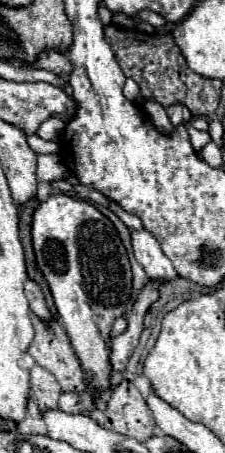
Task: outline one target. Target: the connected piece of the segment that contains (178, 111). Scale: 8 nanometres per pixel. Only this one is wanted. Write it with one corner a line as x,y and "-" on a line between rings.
175,103
175,105
167,107
167,115
169,115
169,119
171,119
173,125
189,123
193,119
193,113
185,105
181,105
181,103

